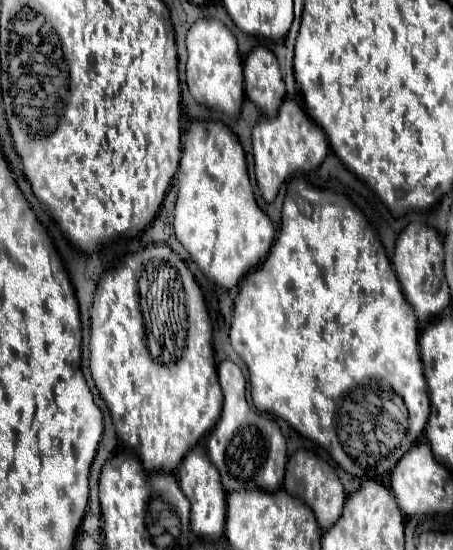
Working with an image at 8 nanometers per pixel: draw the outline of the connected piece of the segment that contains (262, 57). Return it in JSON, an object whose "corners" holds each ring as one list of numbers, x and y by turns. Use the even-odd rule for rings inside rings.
{"corners":[[255,47,243,65,245,95,263,111,263,115,277,115,285,99,285,83,275,55,267,47]]}

